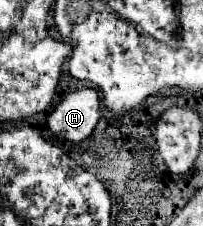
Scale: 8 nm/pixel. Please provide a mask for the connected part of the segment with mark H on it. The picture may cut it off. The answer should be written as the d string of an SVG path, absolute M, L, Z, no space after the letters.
M79 88L67 94L49 114L49 130L69 142L81 142L91 136L99 122L99 96L93 88Z

